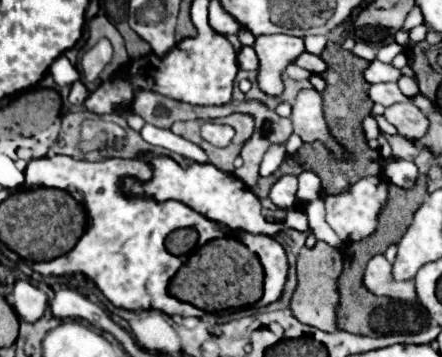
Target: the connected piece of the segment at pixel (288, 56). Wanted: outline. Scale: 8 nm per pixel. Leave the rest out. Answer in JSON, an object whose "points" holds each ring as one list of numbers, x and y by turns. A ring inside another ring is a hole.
{"points":[[289,34,259,36,253,48,259,56,259,88,271,96,281,94,281,74,301,52,305,52,303,38]]}

